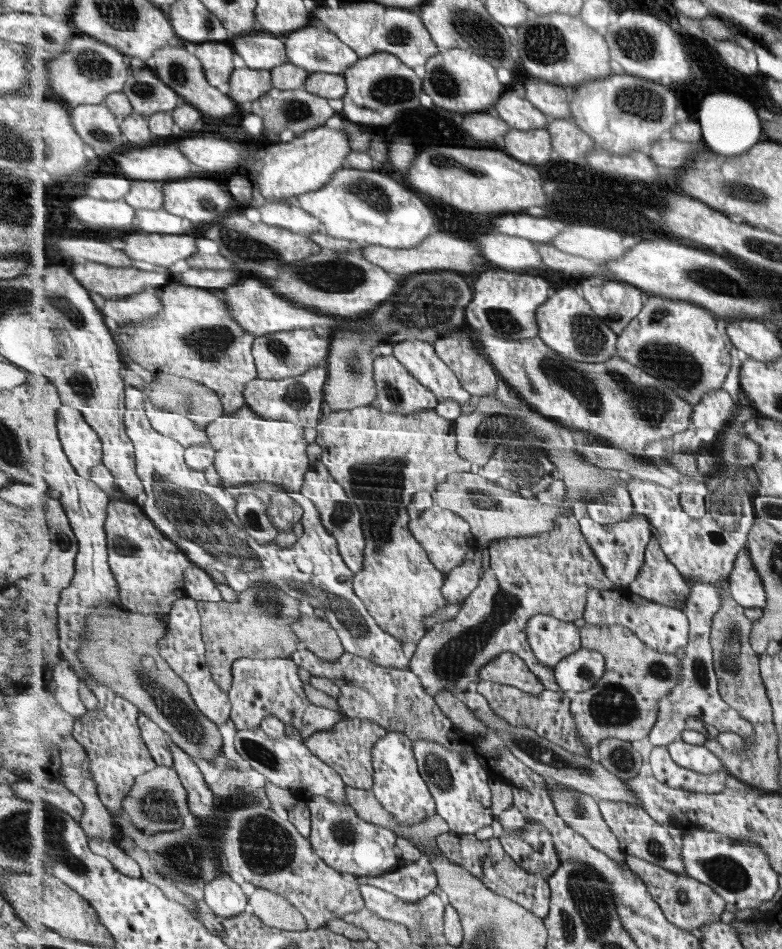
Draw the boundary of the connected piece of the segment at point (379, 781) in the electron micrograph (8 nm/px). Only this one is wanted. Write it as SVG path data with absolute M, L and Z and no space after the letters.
M388 732L373 747L373 768L375 768L373 792L383 802L385 810L389 810L399 824L411 826L421 824L425 818L431 818L437 814L436 798L429 790L428 782L425 782L419 770L417 757L413 751L414 744L409 739L407 732Z

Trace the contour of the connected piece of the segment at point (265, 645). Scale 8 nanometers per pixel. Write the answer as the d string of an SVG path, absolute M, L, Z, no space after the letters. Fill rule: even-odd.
M273 584L253 586L250 590L239 592L238 602L199 602L201 612L202 634L206 644L206 658L212 670L213 678L221 690L229 691L233 686L233 662L240 658L275 659L289 658L297 652L303 644L295 632L293 624L299 621L302 613L299 610L301 600L288 596L283 588Z

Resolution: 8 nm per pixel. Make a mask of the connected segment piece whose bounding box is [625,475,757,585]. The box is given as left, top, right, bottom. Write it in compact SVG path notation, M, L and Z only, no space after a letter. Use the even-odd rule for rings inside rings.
M721 475L721 478L715 480L715 482L719 484L719 488L723 486L725 492L729 490L733 494L722 494L716 490L711 495L705 495L708 514L702 519L693 518L692 515L685 512L680 501L681 494L679 492L673 489L669 490L665 486L659 486L655 482L633 479L632 477L625 480L625 487L630 493L637 515L645 516L651 526L652 536L661 544L661 548L663 548L667 558L677 566L686 579L691 579L691 581L713 585L730 577L733 570L735 570L737 556L748 544L749 534L757 520L753 504L753 498L756 495L754 490L750 487L743 488L741 486L743 480L739 482L739 488L735 486L735 490L733 490L733 485L735 484L733 478L725 478L725 476Z

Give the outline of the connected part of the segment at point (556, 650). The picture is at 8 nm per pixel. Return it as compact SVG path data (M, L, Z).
M537 614L527 626L529 643L537 658L555 668L564 658L583 648L581 629L549 614Z

